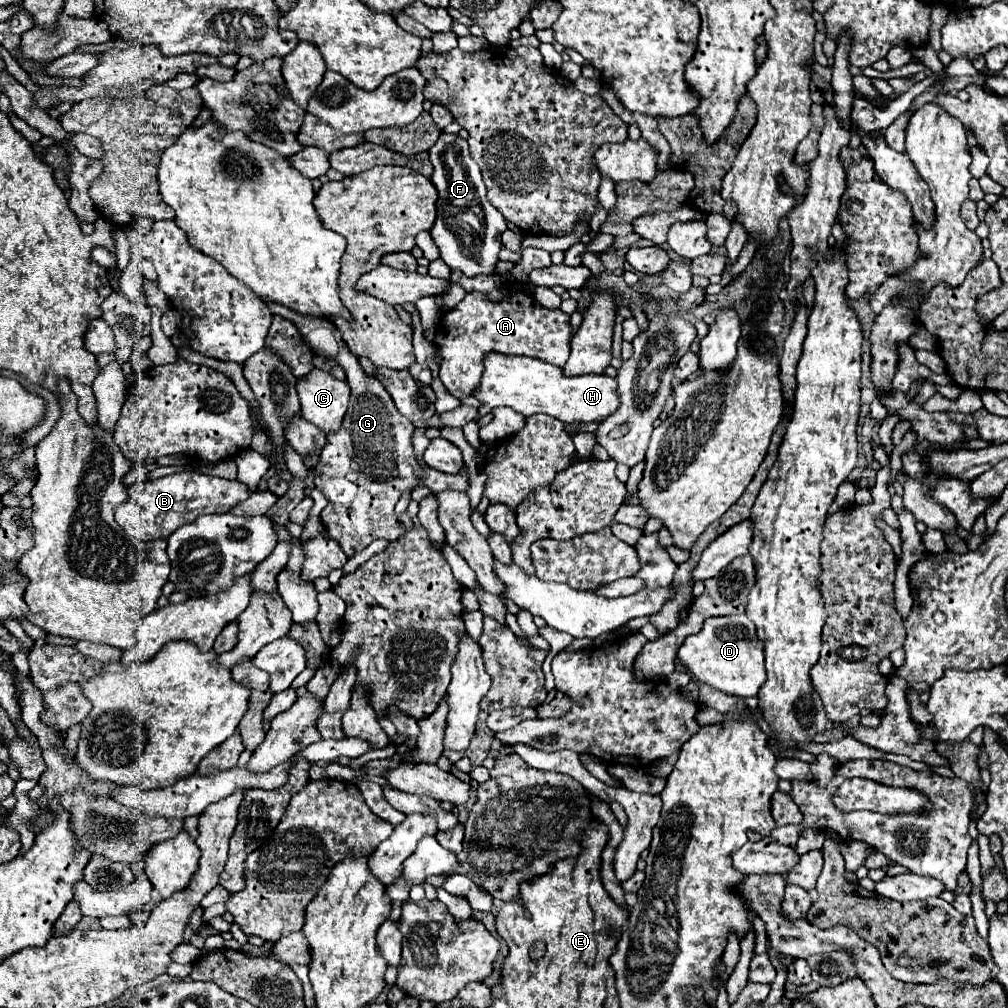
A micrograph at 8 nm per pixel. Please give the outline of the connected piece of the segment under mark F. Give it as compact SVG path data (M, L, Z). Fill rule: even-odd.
M442 133L428 155L434 165L432 183L438 189L438 217L430 233L440 249L440 257L450 269L460 269L468 277L480 273L492 275L498 251L502 249L500 235L506 229L506 219L486 199L484 181L478 165L470 157L468 141L456 133Z

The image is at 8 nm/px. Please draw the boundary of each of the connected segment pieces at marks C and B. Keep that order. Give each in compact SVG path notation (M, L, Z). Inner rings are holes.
M312 369L296 383L302 417L322 433L336 433L348 409L350 387L326 371Z
M184 469L180 473L150 481L144 479L132 487L128 487L128 501L116 509L116 523L134 539L152 541L152 539L168 539L178 527L192 523L200 515L210 513L228 513L236 503L250 497L250 489L246 483L238 479L222 479L214 475L206 475L202 471Z

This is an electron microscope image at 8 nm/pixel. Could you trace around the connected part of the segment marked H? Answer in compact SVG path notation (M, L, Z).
M488 353L484 357L484 373L474 397L480 401L480 417L496 407L510 407L524 417L544 413L562 423L590 423L604 419L618 407L616 381L608 375L566 377L560 367L532 357Z

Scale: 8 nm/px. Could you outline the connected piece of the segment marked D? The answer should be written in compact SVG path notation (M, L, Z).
M746 615L706 619L700 633L686 637L676 653L676 659L694 675L696 681L738 699L756 697L762 683L766 681L764 647L756 637L754 623Z

